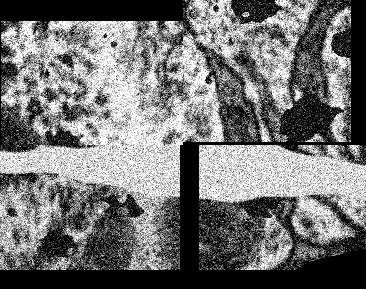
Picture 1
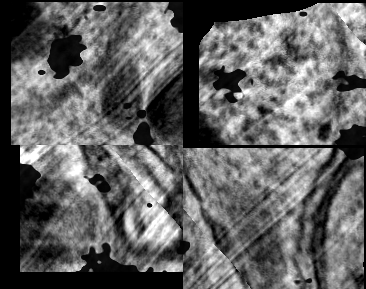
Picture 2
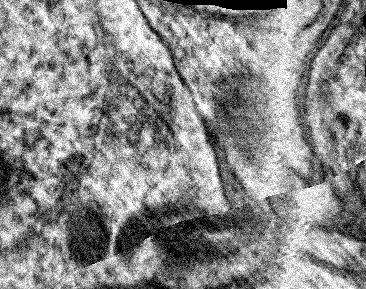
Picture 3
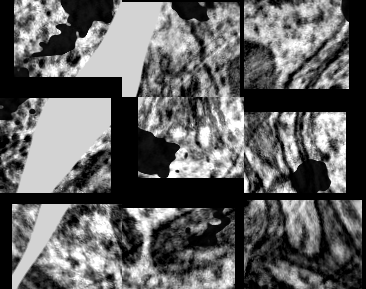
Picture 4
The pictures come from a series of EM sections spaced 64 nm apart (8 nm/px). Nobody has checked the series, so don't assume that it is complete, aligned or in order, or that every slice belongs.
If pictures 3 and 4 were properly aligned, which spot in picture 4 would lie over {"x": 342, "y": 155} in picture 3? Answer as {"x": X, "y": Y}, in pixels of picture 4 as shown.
{"x": 336, "y": 175}

